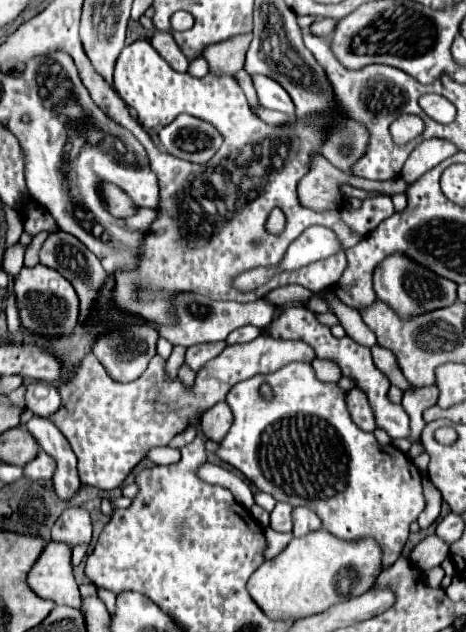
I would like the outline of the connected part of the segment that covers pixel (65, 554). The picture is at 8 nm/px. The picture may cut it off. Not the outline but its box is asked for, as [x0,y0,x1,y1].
[27,543,81,607]

